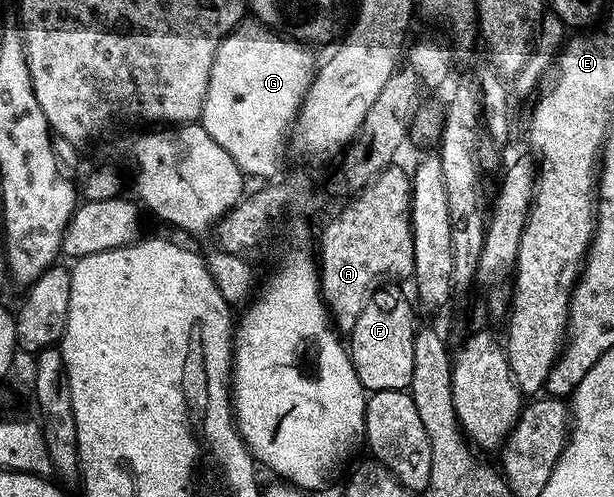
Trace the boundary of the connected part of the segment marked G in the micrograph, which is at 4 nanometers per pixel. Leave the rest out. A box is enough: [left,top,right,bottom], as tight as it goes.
[200,26,316,177]

